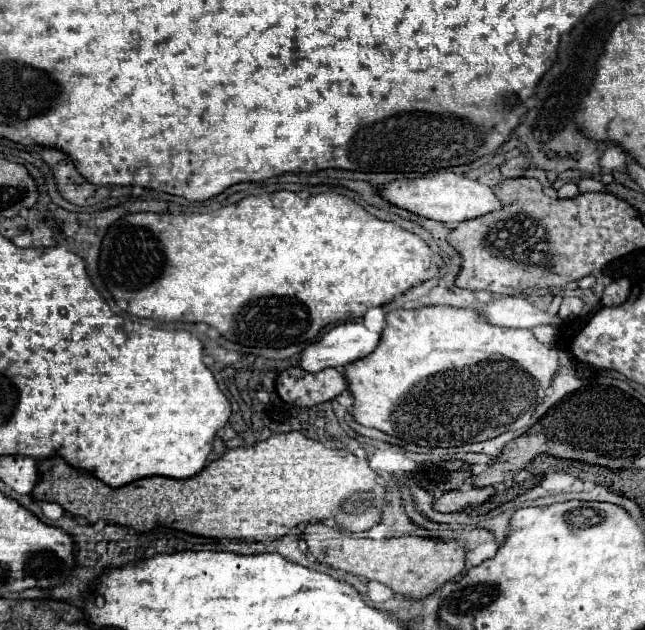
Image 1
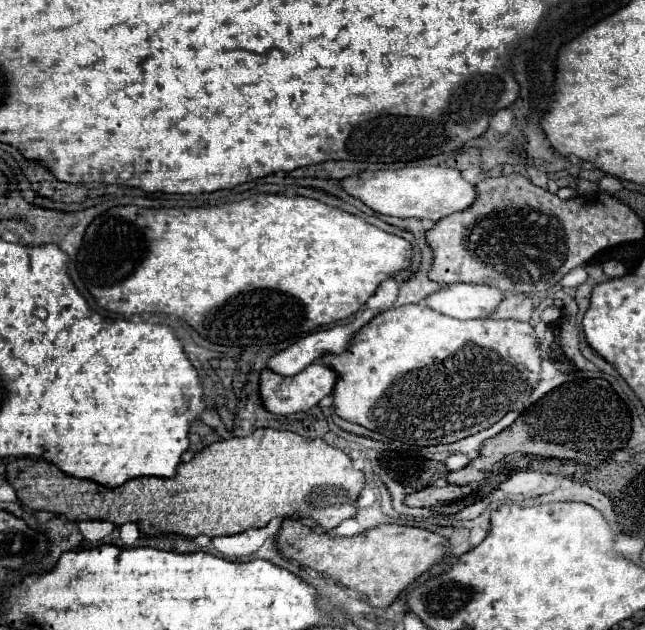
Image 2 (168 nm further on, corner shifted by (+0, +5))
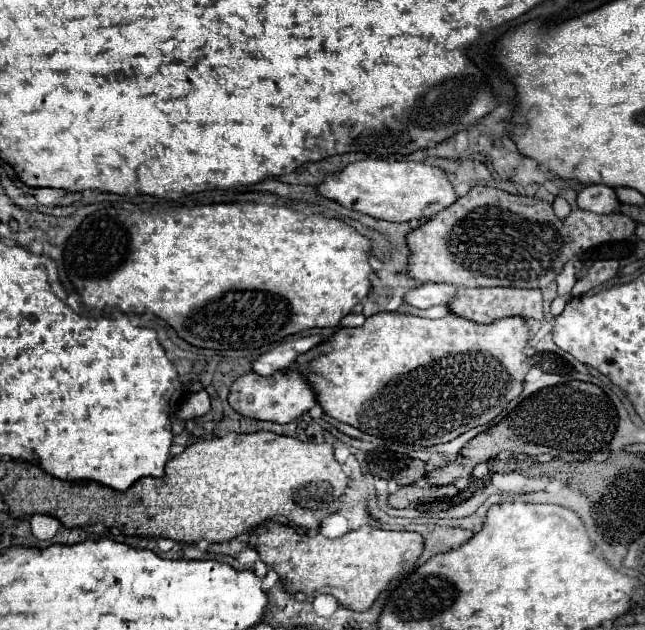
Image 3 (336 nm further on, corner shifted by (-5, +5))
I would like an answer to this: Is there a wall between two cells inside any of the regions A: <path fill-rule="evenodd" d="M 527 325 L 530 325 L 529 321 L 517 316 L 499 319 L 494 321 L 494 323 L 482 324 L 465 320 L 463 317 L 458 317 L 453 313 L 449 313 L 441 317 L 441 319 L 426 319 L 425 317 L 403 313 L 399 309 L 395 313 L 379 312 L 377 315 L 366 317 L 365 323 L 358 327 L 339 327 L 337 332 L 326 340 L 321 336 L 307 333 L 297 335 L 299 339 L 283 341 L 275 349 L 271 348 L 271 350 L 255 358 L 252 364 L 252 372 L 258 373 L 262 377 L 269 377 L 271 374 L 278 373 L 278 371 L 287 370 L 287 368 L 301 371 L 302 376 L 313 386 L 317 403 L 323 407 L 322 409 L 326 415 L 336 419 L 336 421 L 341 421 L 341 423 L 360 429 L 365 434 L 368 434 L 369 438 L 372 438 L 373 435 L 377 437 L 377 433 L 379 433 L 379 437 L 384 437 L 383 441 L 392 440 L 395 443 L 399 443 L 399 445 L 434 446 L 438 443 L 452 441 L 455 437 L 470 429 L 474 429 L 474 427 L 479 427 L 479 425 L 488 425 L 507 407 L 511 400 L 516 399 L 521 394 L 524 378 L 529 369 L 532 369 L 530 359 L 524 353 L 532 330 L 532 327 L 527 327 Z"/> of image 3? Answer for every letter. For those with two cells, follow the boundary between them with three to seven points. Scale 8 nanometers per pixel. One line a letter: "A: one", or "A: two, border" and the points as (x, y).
A: two, border (323, 339), (320, 343), (300, 355), (290, 367)

